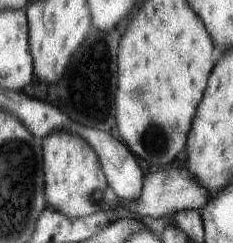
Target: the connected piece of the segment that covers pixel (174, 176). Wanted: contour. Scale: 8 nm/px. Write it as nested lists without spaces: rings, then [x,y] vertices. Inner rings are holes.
[[[172,167],[171,169],[162,168],[145,175],[140,197],[136,201],[126,201],[120,198],[118,204],[138,216],[158,219],[184,209],[200,210],[210,196],[210,191],[206,191],[204,185],[200,185],[198,181],[194,181],[194,177],[190,177],[186,167],[183,170]]]

